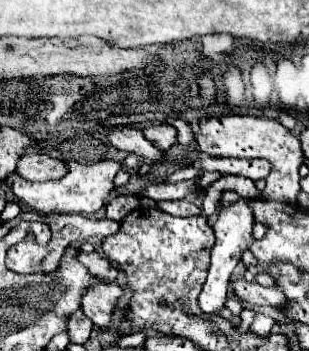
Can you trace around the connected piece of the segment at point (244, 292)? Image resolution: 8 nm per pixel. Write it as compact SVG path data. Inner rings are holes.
M238 276L230 280L230 286L236 294L236 298L240 298L242 302L248 302L252 306L270 306L270 308L278 308L286 302L284 294L278 288L268 288L268 286L260 286L258 282L248 282L246 278Z

